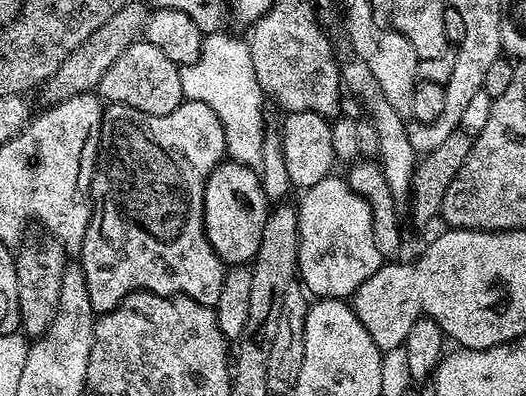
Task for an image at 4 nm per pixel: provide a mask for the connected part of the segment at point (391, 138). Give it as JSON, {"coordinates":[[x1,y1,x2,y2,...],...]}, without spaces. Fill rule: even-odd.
{"coordinates":[[345,51,345,54,340,54,339,68,341,70,341,83,347,90,348,96,350,93,365,108,364,116,375,127,377,132,375,153,379,158,383,175,387,179,387,187,391,187,391,195,399,203,408,202,413,170,418,165,419,155,411,147,406,118,395,111,395,107,391,107,391,103,387,103,379,79,375,79,375,75,371,75,371,67,367,67,367,63,363,63,363,59,359,59,351,51]]}

